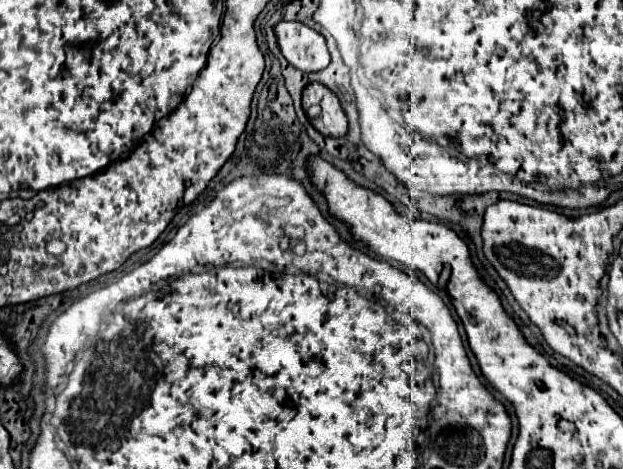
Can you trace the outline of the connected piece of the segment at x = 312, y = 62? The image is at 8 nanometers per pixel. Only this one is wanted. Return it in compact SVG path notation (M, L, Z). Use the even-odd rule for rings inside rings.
M281 20L273 26L277 34L277 46L291 66L301 72L319 72L329 64L329 52L325 38L301 22Z

